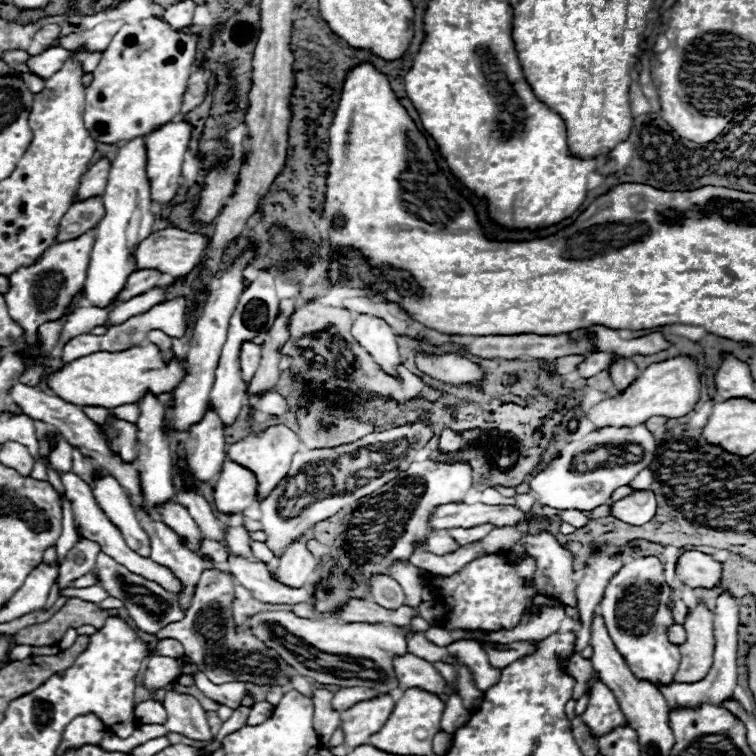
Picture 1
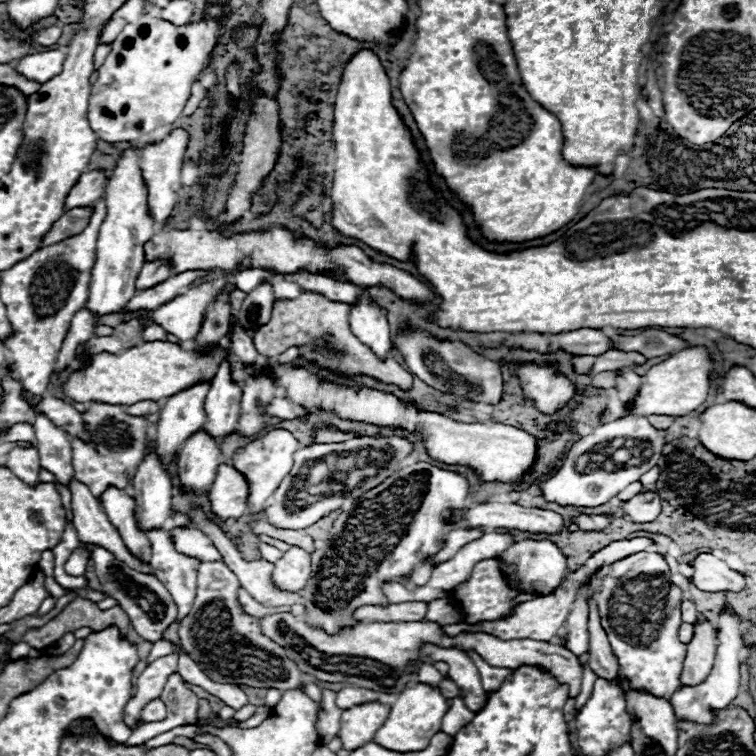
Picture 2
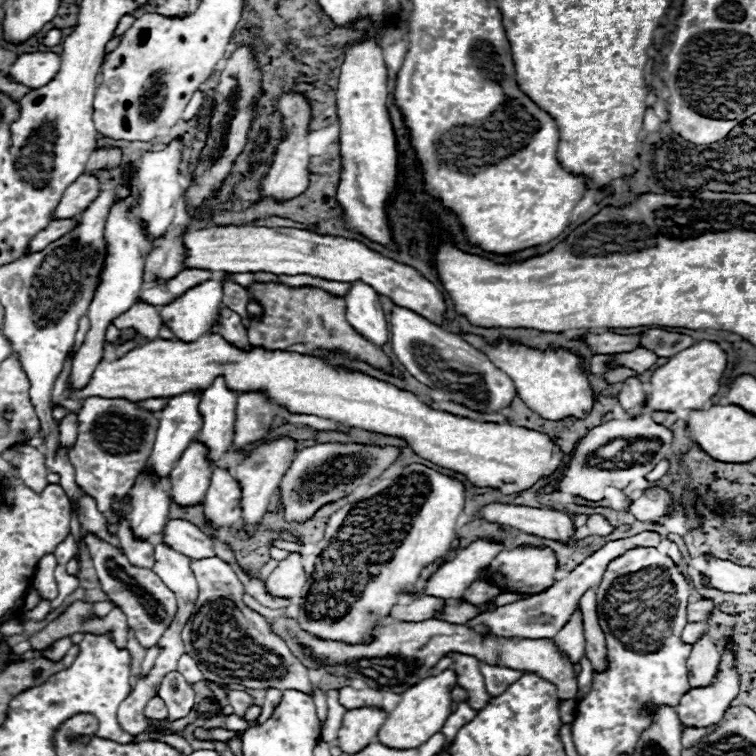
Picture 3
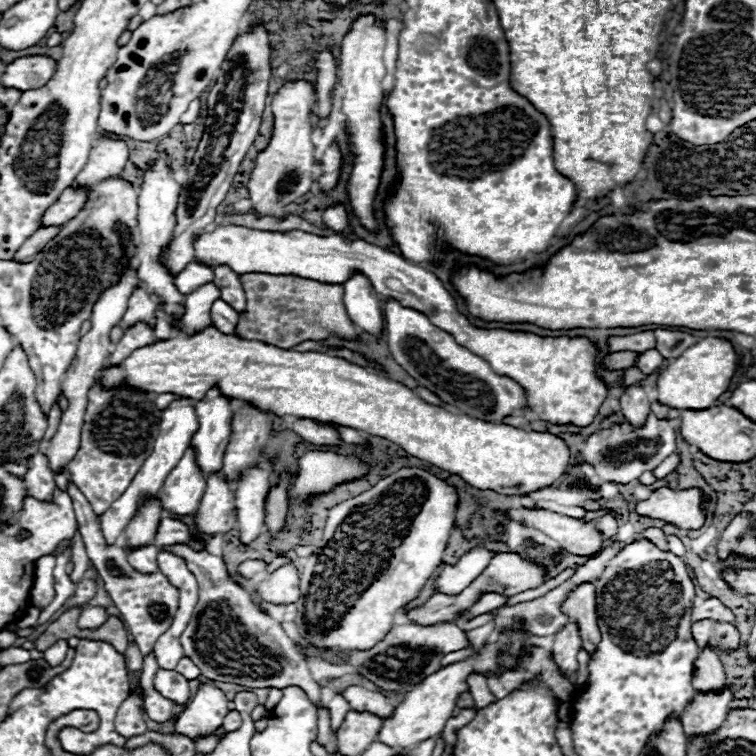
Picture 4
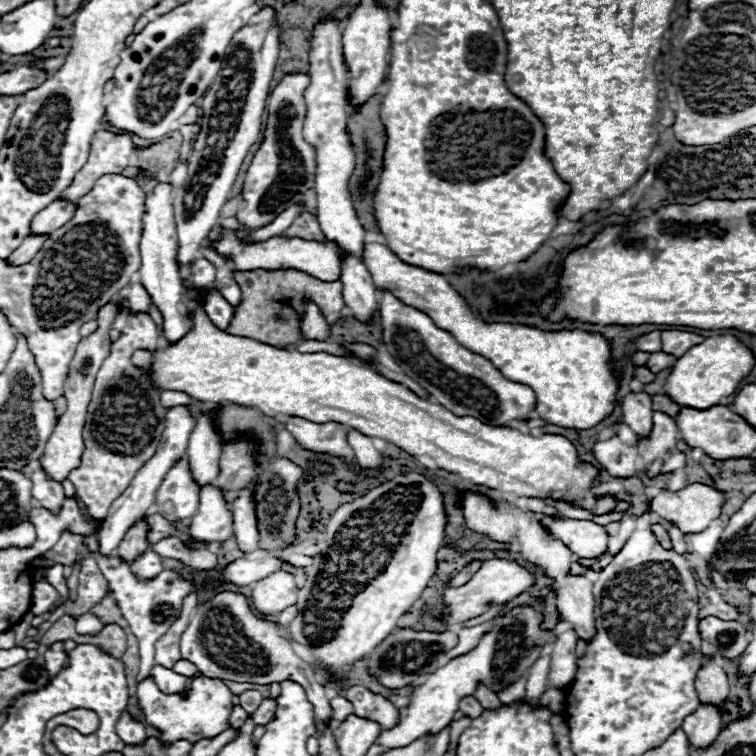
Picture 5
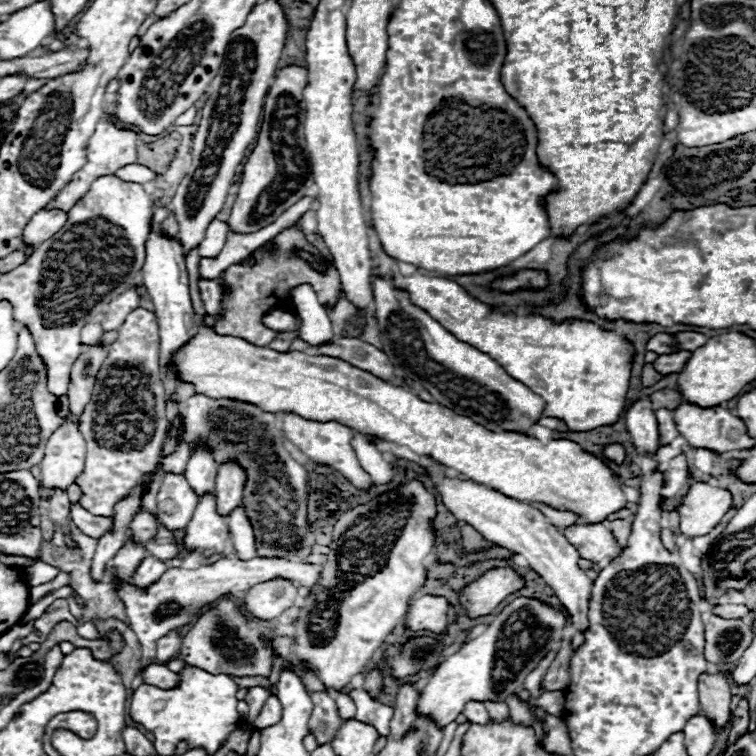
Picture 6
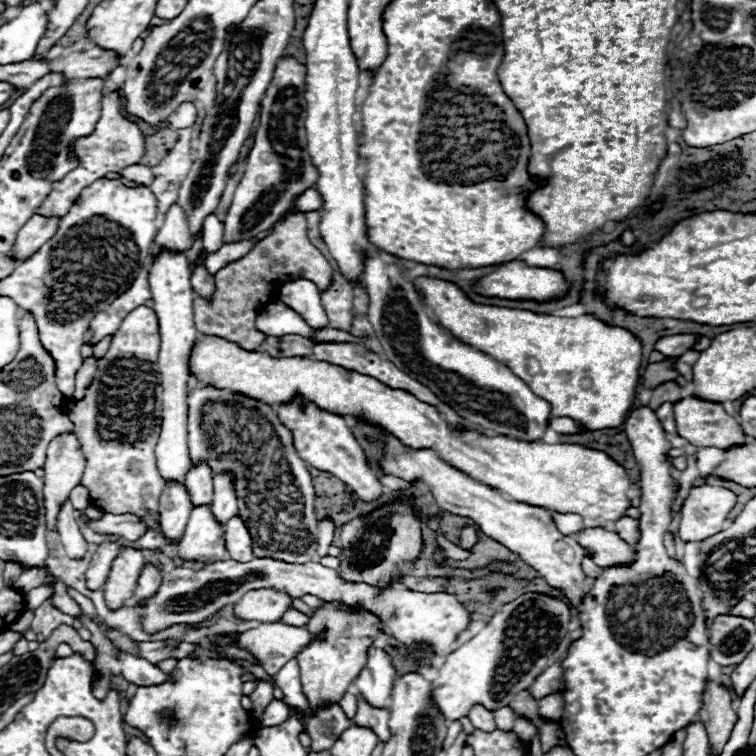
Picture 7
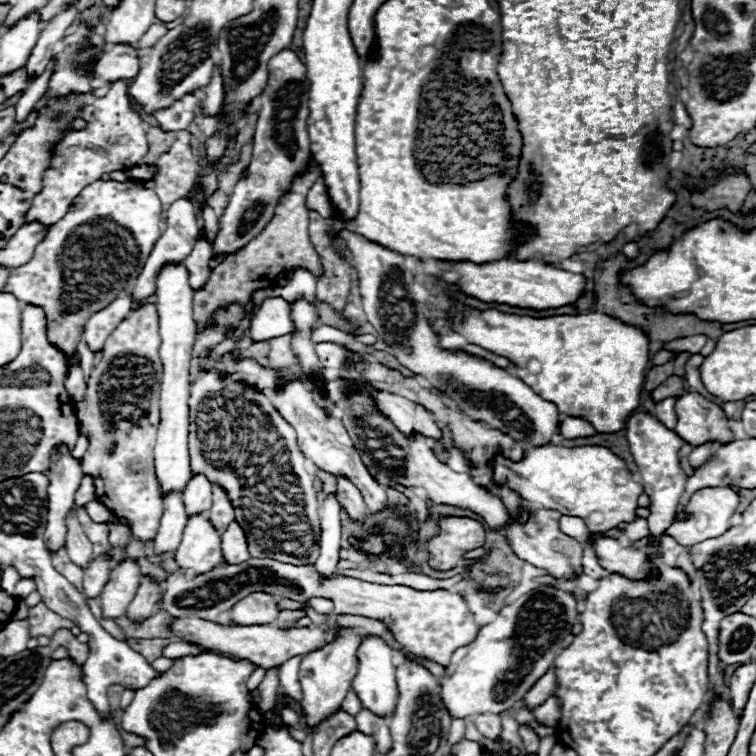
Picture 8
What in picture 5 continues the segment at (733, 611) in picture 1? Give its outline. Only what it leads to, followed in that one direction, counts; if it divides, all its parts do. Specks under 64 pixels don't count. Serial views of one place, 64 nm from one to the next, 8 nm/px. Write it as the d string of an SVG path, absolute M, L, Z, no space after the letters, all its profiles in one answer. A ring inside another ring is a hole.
M700 702L700 706L688 714L682 724L688 742L696 748L706 748L718 736L722 728L722 716L724 712L720 712L716 706Z

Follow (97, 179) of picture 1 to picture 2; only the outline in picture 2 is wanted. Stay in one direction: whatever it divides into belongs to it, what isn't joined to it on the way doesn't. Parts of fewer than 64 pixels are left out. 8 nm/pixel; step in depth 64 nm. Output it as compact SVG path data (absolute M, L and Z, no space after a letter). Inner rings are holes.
M104 170L84 172L84 176L80 176L80 180L76 182L76 188L72 188L72 192L68 194L68 202L64 210L94 204L98 198L104 196L104 184L106 184Z

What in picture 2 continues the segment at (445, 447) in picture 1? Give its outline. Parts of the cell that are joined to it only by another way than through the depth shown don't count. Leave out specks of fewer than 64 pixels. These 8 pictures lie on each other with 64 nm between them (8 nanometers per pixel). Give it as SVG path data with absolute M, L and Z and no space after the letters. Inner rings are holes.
M288 368L282 378L276 380L286 388L286 398L290 398L294 404L306 406L306 408L322 408L332 410L340 418L350 420L364 420L374 422L380 426L402 426L408 432L420 432L424 436L428 454L444 464L462 464L472 468L482 480L500 480L500 482L512 482L520 478L520 474L532 464L534 452L536 452L536 438L526 434L524 430L518 430L514 426L488 422L488 424L464 424L454 422L446 416L434 414L434 412L418 412L416 408L406 408L398 398L392 394L384 394L378 390L356 390L356 388L342 388L334 386L326 380L318 380L316 374L310 374L308 368Z

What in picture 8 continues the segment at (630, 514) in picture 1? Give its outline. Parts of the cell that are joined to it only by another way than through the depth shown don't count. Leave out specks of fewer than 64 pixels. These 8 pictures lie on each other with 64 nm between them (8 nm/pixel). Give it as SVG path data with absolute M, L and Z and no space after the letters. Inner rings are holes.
M700 488L698 492L694 492L686 504L686 520L674 522L670 528L664 532L664 536L672 536L680 545L693 546L706 540L706 538L714 538L720 536L722 532L726 532L730 528L730 518L738 506L738 494L730 488Z

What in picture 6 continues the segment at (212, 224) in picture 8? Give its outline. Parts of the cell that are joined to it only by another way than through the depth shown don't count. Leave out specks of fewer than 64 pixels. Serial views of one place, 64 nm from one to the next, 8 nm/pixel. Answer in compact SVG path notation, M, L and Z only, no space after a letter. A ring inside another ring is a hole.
M214 220L212 226L208 226L208 232L206 232L206 240L202 240L200 248L198 248L198 254L202 258L216 258L226 242L226 234L228 234L228 224L226 222L220 222L220 220Z

